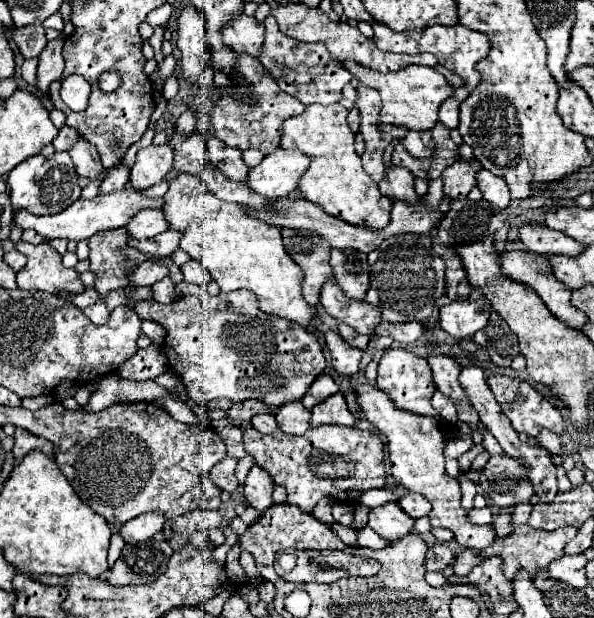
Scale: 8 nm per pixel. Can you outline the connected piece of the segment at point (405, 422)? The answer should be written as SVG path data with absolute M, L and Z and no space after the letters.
M356 384L354 394L362 412L366 414L366 420L388 438L388 460L396 484L402 484L410 492L422 494L432 504L432 512L428 514L430 524L452 530L454 538L464 548L482 550L490 546L492 540L496 538L494 526L474 526L466 520L466 510L460 508L460 484L444 470L442 450L446 440L444 436L440 436L440 426L436 426L436 422L428 416L418 416L418 414L398 410L390 402L390 398L376 386Z

